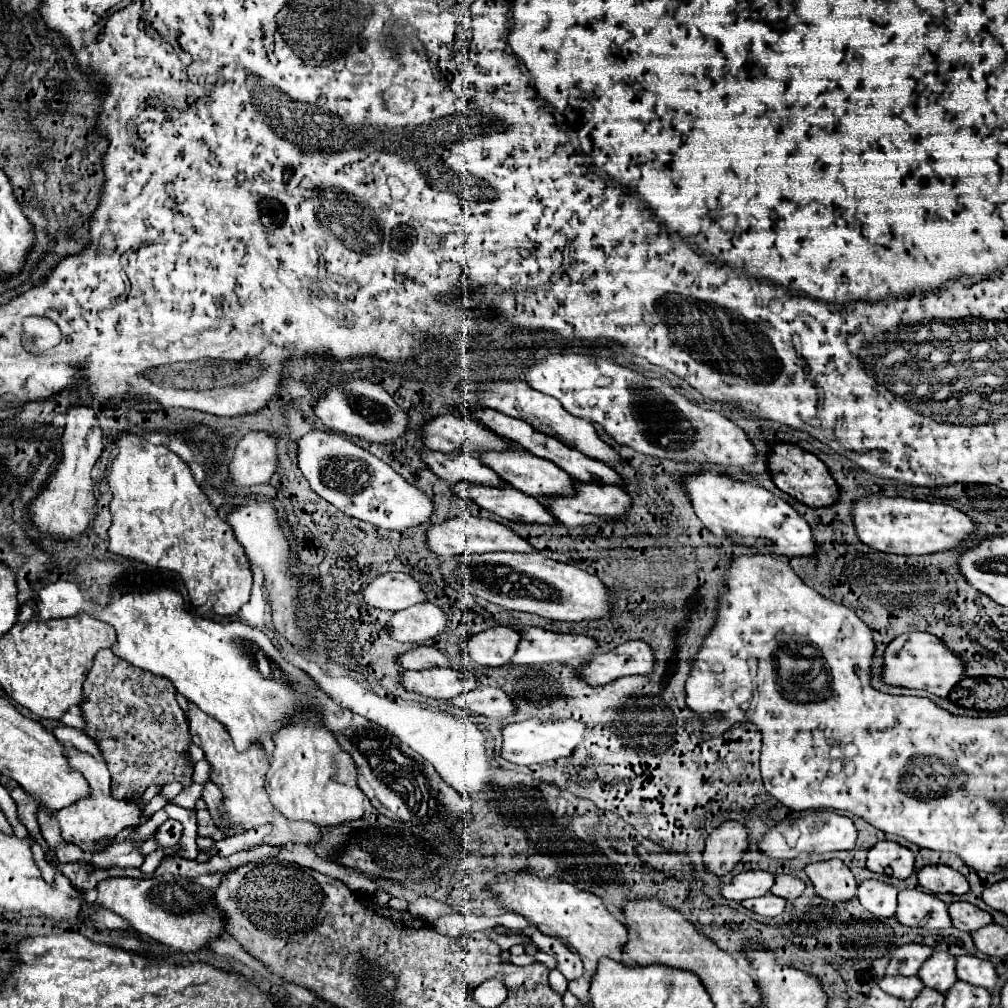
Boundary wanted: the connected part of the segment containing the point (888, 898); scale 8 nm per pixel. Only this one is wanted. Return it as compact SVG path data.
M864 880L858 886L860 904L878 918L890 918L896 914L896 894L898 890L880 880Z

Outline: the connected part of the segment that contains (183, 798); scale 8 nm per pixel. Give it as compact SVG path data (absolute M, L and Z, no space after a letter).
M192 784L188 788L184 788L178 796L176 796L176 804L182 808L194 808L194 804L202 798L202 784Z

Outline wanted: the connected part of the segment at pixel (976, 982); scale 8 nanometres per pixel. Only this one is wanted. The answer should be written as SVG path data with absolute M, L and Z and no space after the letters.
M958 956L956 974L962 982L968 982L972 986L982 986L986 990L992 990L998 982L998 974L992 962L980 960L976 956Z

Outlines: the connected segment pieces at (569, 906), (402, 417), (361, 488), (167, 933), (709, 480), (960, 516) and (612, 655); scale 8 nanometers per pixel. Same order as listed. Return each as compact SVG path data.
M528 868L510 874L498 874L486 884L486 890L492 892L494 902L502 910L522 914L528 922L542 928L542 934L554 936L564 942L572 952L582 958L584 968L590 974L594 974L600 956L620 960L622 944L626 942L626 926L622 926L622 922L606 910L604 902L598 896L578 890L574 884L568 884L564 880L538 878Z
M354 380L346 386L332 386L328 394L314 406L314 412L330 430L366 442L394 444L396 440L402 440L406 436L408 428L406 412L392 400L392 396L384 388L366 380Z
M320 430L302 436L298 442L298 466L308 478L310 488L326 502L334 504L348 516L384 530L404 532L408 528L428 524L430 516L436 512L434 502L422 490L408 484L388 464L344 436Z
M184 876L156 878L108 878L96 886L96 902L116 912L136 932L158 940L174 950L192 952L208 944L210 936L226 936L222 912L212 900L212 892Z
M708 470L686 478L686 492L696 516L718 538L738 536L742 540L756 540L750 544L752 548L786 558L814 558L814 550L818 550L818 546L814 546L812 530L804 518L788 502L762 486L734 482L718 470Z
M864 496L856 502L854 524L858 538L874 550L890 554L932 554L948 552L958 548L972 532L978 530L978 524L968 518L968 514L948 506L948 504L930 504L924 500L910 498L888 498L888 496Z
M632 640L606 654L594 654L578 674L592 686L608 684L620 676L650 674L654 670L654 650L646 642Z

